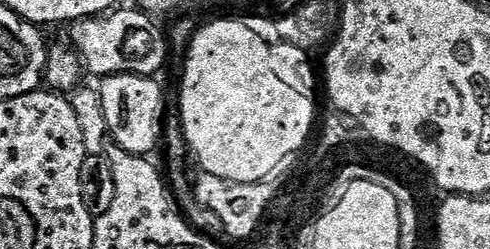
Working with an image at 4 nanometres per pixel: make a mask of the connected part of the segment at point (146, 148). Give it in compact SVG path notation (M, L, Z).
M119 73L103 78L100 85L100 109L104 112L104 121L112 132L111 140L121 145L127 153L152 155L157 152L164 131L164 111L166 100L160 90L159 80L139 77L129 73Z

